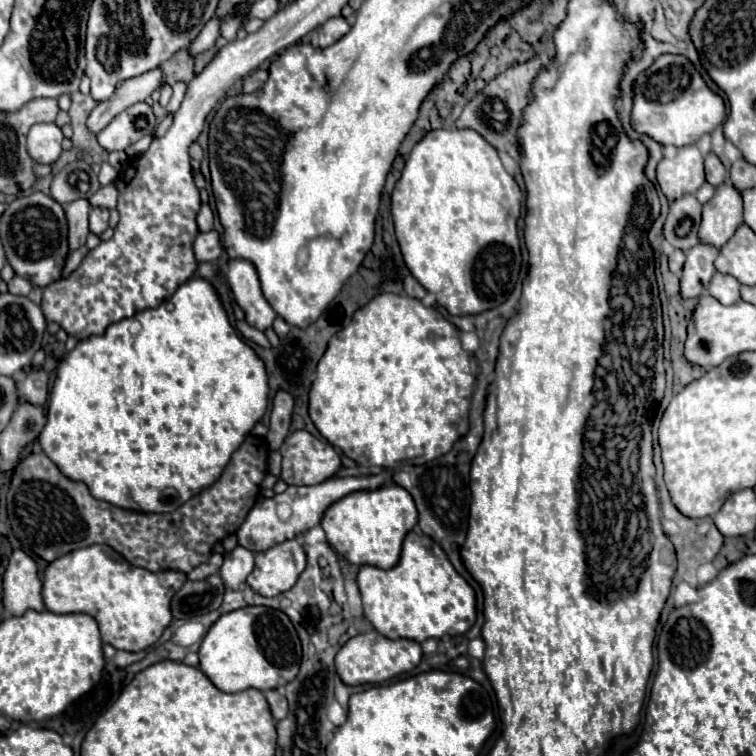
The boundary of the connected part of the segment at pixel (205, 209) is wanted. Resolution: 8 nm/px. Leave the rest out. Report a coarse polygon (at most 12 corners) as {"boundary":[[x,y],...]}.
{"boundary":[[202,204],[198,214],[200,232],[212,230],[214,214],[210,204]]}

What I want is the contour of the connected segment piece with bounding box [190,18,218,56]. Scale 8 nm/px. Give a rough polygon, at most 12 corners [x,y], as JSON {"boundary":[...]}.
{"boundary":[[212,18],[190,44],[196,56],[218,40],[218,18]]}

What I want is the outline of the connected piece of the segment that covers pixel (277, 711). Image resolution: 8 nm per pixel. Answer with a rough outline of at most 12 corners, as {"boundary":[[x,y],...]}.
{"boundary":[[282,690],[264,692],[272,716],[282,720],[288,714],[288,700]]}

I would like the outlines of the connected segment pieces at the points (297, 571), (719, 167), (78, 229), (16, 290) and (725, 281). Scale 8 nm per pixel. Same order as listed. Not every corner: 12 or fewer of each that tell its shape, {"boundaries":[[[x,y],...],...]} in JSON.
{"boundaries":[[[284,540],[256,552],[246,584],[278,596],[296,584],[306,554]],[[714,152],[706,154],[706,180],[720,186],[726,168]],[[88,200],[64,206],[70,250],[86,244]],[[14,276],[8,282],[8,292],[28,296],[32,284],[26,278]],[[716,272],[708,292],[722,304],[740,300],[740,282]]]}

